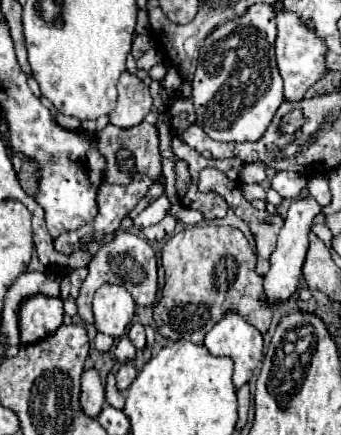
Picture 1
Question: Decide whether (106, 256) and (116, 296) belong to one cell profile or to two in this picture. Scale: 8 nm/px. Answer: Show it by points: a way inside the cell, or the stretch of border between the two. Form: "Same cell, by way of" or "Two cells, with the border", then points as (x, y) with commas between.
Two cells, with the border (94, 325), (92, 302), (95, 291), (101, 285), (113, 282), (114, 284), (125, 286), (125, 289), (133, 296), (136, 304)

